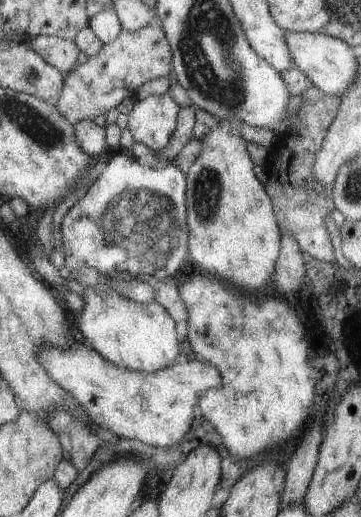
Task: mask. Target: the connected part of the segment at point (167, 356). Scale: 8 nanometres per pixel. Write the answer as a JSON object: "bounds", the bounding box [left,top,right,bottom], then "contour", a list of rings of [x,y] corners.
{"bounds":[79,281,181,370],"contour":[[[99,281],[94,287],[85,288],[86,307],[82,316],[79,318],[79,328],[85,336],[85,341],[93,342],[93,348],[99,350],[99,354],[119,366],[119,368],[127,368],[127,370],[165,370],[171,364],[177,365],[179,356],[181,356],[181,340],[179,340],[179,332],[177,332],[177,319],[163,306],[159,301],[152,303],[139,303],[137,301],[126,298],[119,294],[114,287],[109,286],[107,282]]]}

